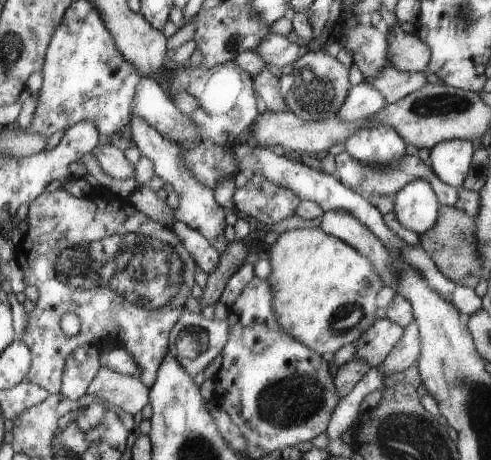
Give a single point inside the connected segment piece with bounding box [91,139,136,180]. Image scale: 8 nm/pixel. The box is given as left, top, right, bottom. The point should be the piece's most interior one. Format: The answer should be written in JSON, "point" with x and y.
{"point":[112,160]}

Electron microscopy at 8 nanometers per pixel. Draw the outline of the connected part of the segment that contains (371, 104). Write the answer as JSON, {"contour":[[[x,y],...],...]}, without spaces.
{"contour":[[[359,83],[348,90],[348,96],[344,104],[340,106],[336,118],[342,118],[346,122],[364,120],[382,110],[386,105],[386,98],[374,90],[374,86]]]}

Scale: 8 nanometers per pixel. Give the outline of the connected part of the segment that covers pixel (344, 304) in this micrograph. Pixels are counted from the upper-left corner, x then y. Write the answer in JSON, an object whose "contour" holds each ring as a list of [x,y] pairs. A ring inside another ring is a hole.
{"contour":[[[320,227],[284,232],[271,244],[269,261],[271,278],[267,279],[274,289],[274,307],[278,316],[276,320],[279,321],[280,328],[299,340],[300,344],[315,349],[320,356],[335,353],[344,344],[348,344],[348,340],[359,340],[378,319],[376,298],[380,288],[385,285],[384,281],[367,256],[362,256],[356,248],[339,237],[322,232]]]}

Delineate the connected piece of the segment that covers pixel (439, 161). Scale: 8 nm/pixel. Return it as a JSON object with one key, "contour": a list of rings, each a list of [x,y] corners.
{"contour":[[[471,140],[442,141],[430,149],[428,164],[440,180],[459,189],[473,169],[475,152]]]}

